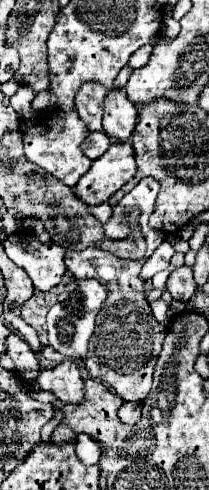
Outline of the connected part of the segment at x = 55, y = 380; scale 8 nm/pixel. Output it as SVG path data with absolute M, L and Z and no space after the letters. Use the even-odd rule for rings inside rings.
M79 360L63 362L53 370L41 370L37 382L43 390L53 392L63 404L85 402L85 384L79 372Z

